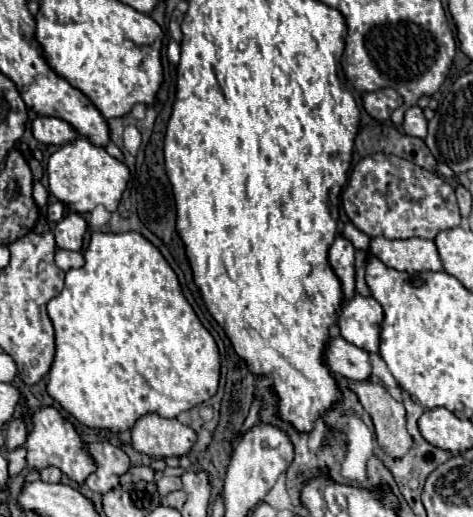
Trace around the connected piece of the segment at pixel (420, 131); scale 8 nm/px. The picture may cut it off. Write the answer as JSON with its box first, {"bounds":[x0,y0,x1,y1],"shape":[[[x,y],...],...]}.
{"bounds":[403,106,427,140],"shape":[[[411,106],[405,112],[403,130],[405,130],[405,134],[415,136],[415,138],[421,138],[421,140],[427,136],[427,118],[423,116],[423,110],[419,106]]]}

